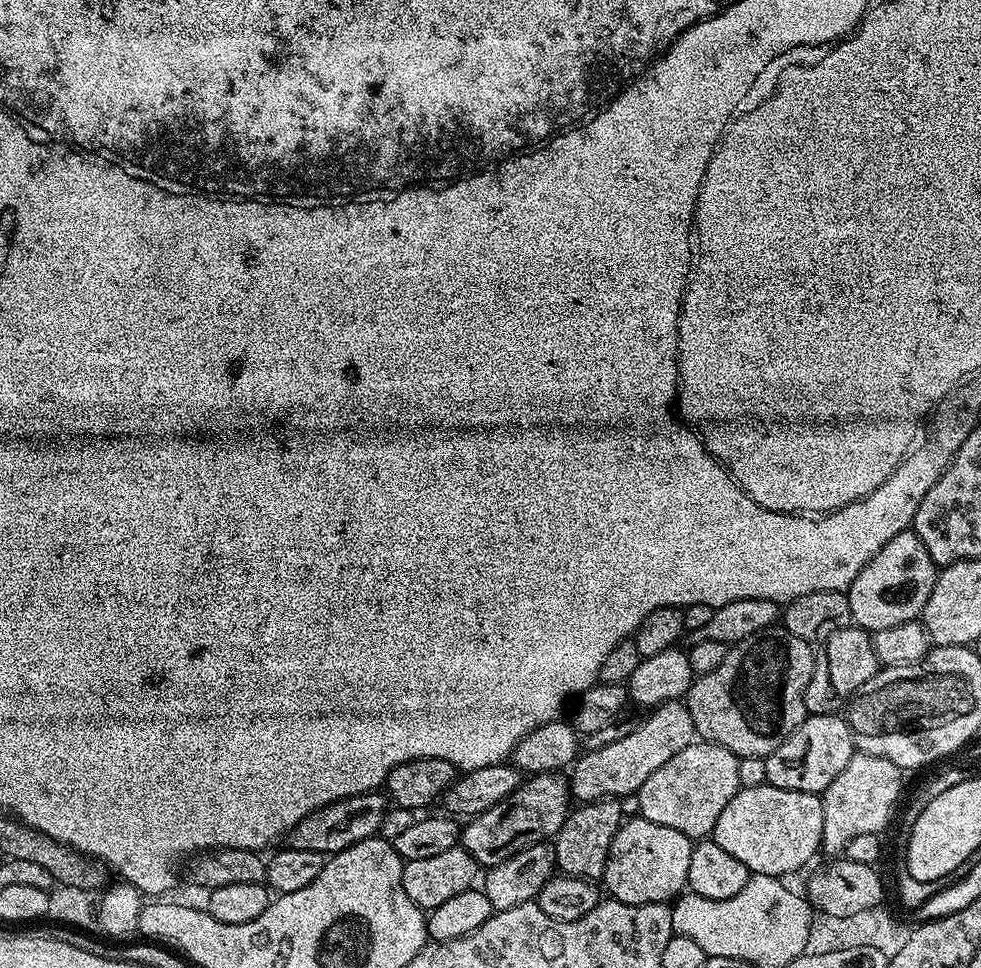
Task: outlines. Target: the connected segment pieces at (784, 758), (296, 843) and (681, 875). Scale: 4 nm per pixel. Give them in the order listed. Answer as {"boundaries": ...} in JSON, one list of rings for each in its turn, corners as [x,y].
{"boundaries":[[[[831,712],[821,716],[809,714],[782,742],[782,746],[766,757],[766,778],[768,783],[782,790],[822,794],[826,786],[846,770],[846,762],[850,762],[852,755],[852,731],[843,715]]],[[[379,791],[354,794],[350,798],[342,798],[306,814],[306,818],[302,818],[302,822],[298,822],[298,826],[294,826],[288,832],[287,847],[331,854],[370,839],[381,831],[379,828],[384,824],[384,815],[387,814],[388,808],[390,809],[389,801],[380,795]]],[[[633,815],[633,820],[625,819],[620,829],[610,842],[608,857],[602,877],[603,887],[608,887],[607,895],[618,902],[627,904],[662,904],[675,901],[685,891],[690,874],[690,854],[693,837],[682,834],[678,830],[670,830],[670,826],[658,826],[658,822],[650,822],[645,816]]]]}

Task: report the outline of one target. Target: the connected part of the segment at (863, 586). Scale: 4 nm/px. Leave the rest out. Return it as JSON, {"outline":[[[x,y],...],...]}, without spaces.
{"outline":[[[909,530],[894,534],[894,538],[890,538],[890,542],[886,542],[886,546],[882,546],[882,550],[878,550],[878,554],[874,554],[874,558],[866,562],[866,566],[862,566],[858,578],[854,578],[852,585],[846,589],[853,625],[871,634],[878,630],[890,630],[890,626],[902,626],[902,622],[917,619],[923,613],[934,590],[937,575],[938,565],[932,561],[930,552],[926,550],[926,546],[922,546],[922,538],[918,538],[916,532]]]}

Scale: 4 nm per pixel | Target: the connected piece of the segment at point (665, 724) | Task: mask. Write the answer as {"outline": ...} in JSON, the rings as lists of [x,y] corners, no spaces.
{"outline":[[[675,700],[659,704],[645,715],[642,726],[638,726],[638,730],[633,730],[627,738],[610,742],[610,746],[602,746],[602,750],[585,751],[571,765],[571,795],[575,799],[577,796],[580,802],[631,797],[639,792],[642,782],[646,782],[646,778],[650,778],[658,766],[670,762],[674,754],[686,750],[686,746],[697,743],[697,740],[694,718],[690,718],[687,703]]]}

